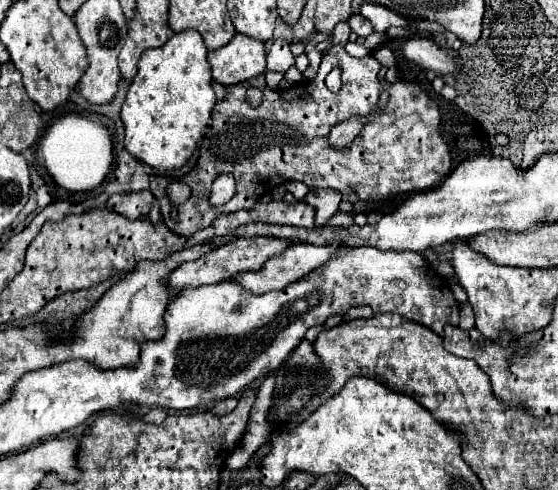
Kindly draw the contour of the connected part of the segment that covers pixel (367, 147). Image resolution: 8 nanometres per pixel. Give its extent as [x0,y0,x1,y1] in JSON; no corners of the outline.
[149,46,451,236]

